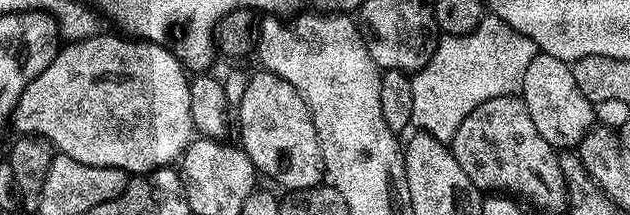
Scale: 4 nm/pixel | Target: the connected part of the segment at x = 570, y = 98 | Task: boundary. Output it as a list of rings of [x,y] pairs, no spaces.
[[[538,52],[527,65],[520,95],[531,120],[543,140],[554,149],[572,149],[580,145],[583,136],[594,127],[595,106],[578,90],[572,67],[568,61]]]

